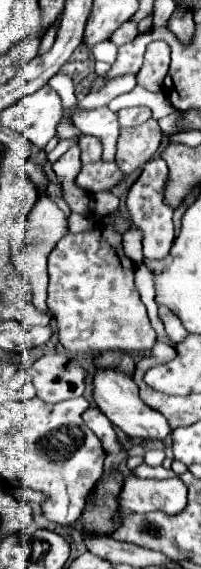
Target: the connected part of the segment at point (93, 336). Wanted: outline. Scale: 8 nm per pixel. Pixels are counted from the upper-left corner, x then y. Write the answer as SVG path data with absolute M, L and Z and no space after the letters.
M120 211L108 215L92 215L92 229L70 233L58 241L48 257L48 311L56 321L58 343L78 355L90 357L92 363L106 351L122 351L136 355L156 345L156 333L140 301L134 285L136 265L126 257L122 237L130 231L130 219Z

